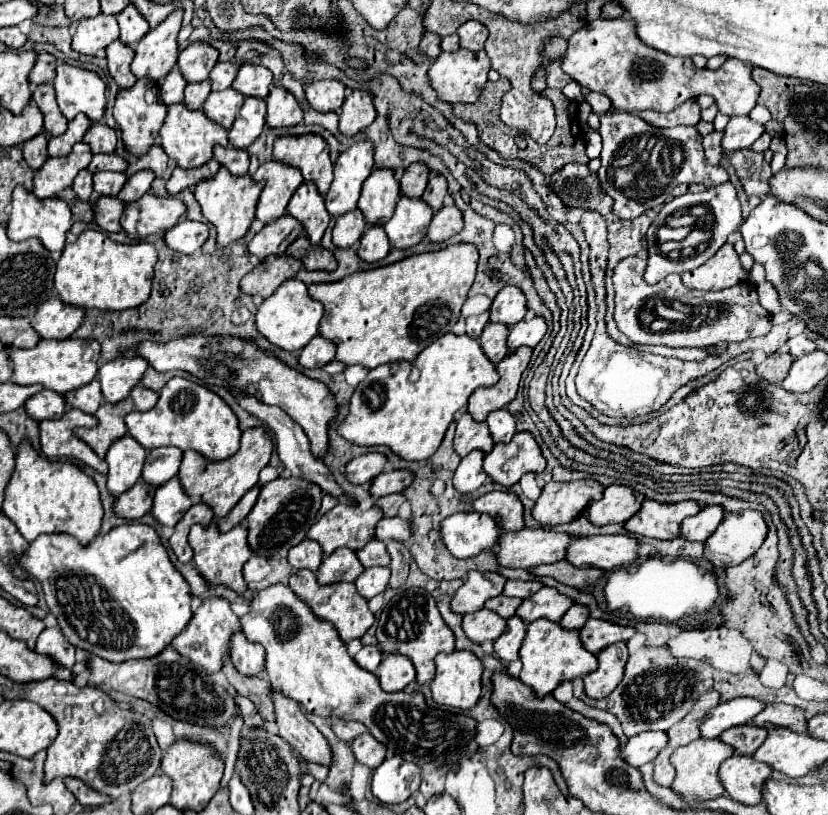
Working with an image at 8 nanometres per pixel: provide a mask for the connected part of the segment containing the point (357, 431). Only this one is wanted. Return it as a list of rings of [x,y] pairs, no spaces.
[[[452,333],[442,335],[440,339],[436,339],[432,345],[428,345],[416,357],[414,367],[420,369],[420,377],[416,381],[410,381],[410,369],[412,367],[406,361],[388,363],[388,365],[382,365],[382,367],[368,371],[366,379],[354,389],[354,395],[350,399],[350,411],[344,417],[344,421],[338,425],[338,433],[346,441],[350,441],[358,447],[386,445],[400,459],[422,461],[422,459],[428,459],[440,447],[444,433],[454,419],[454,413],[462,407],[466,407],[468,397],[478,387],[492,387],[498,381],[496,367],[488,359],[484,359],[480,343],[468,335],[460,335],[460,337],[452,335]]]

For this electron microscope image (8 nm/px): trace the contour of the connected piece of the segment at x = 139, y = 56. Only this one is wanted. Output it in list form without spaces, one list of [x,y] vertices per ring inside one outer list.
[[[174,11],[166,21],[136,43],[136,55],[130,69],[138,79],[152,79],[154,83],[160,83],[172,71],[178,59],[176,37],[180,25],[182,11]]]

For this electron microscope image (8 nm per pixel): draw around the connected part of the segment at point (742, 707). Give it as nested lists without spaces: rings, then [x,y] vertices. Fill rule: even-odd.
[[[738,697],[732,701],[724,701],[716,705],[712,711],[708,711],[708,715],[702,719],[700,737],[714,739],[730,727],[746,725],[762,709],[764,709],[764,703],[754,697]]]

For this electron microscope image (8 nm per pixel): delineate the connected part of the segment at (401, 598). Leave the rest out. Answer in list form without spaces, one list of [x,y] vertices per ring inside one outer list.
[[[416,587],[402,589],[390,599],[390,603],[380,613],[376,637],[378,637],[378,645],[382,653],[386,655],[400,653],[414,663],[418,685],[430,683],[434,679],[434,673],[436,673],[434,657],[438,653],[454,651],[454,635],[450,627],[444,623],[444,619],[440,617],[434,597],[428,595],[426,589],[416,589]]]

